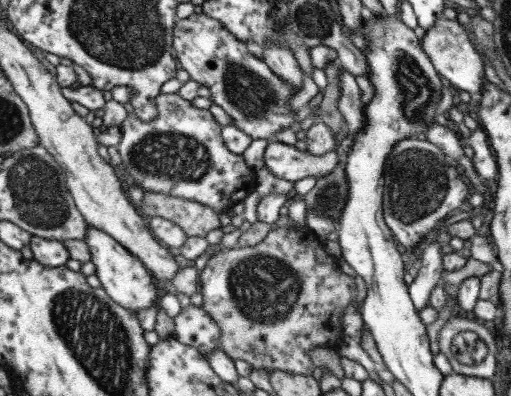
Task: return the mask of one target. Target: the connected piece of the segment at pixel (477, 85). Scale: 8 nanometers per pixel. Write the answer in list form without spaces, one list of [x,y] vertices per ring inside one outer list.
[[[441,16],[432,27],[425,30],[419,45],[427,54],[437,74],[446,78],[452,86],[468,93],[481,91],[481,78],[484,77],[483,62],[470,44],[463,26],[458,24],[457,20],[446,20]]]

